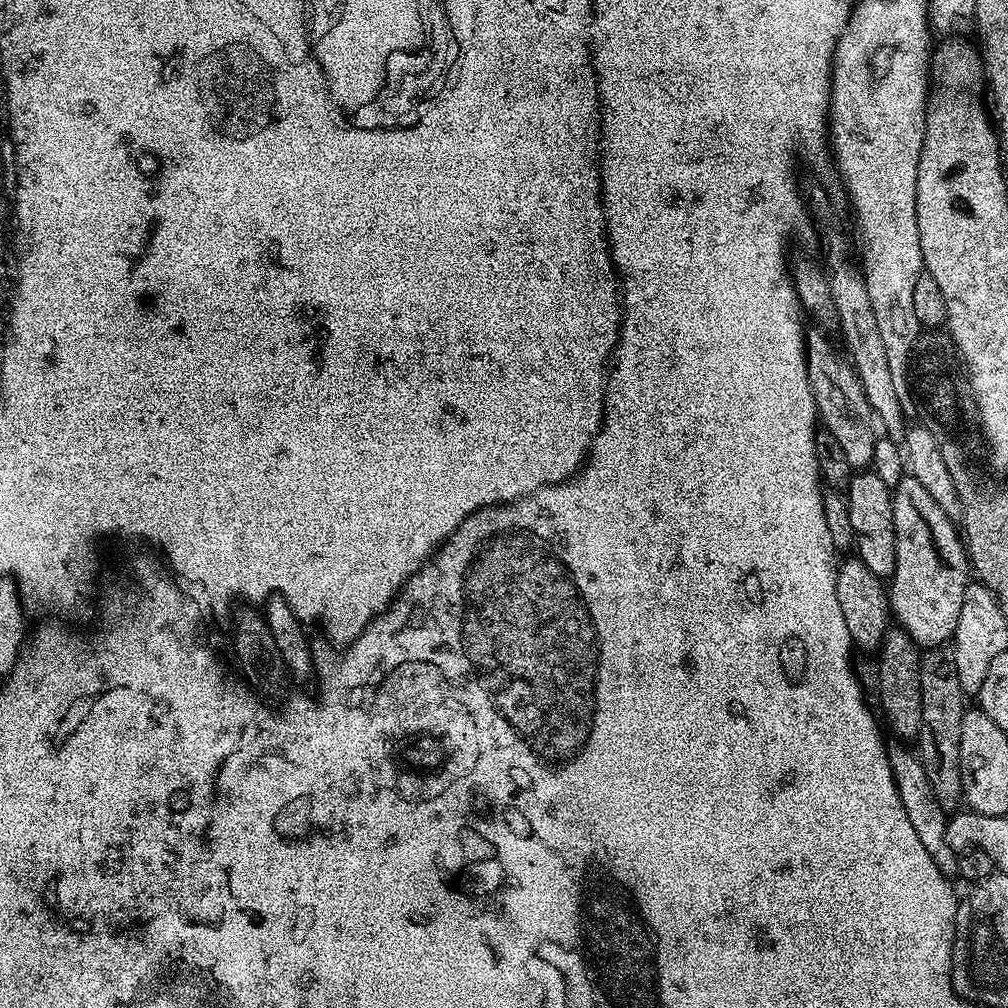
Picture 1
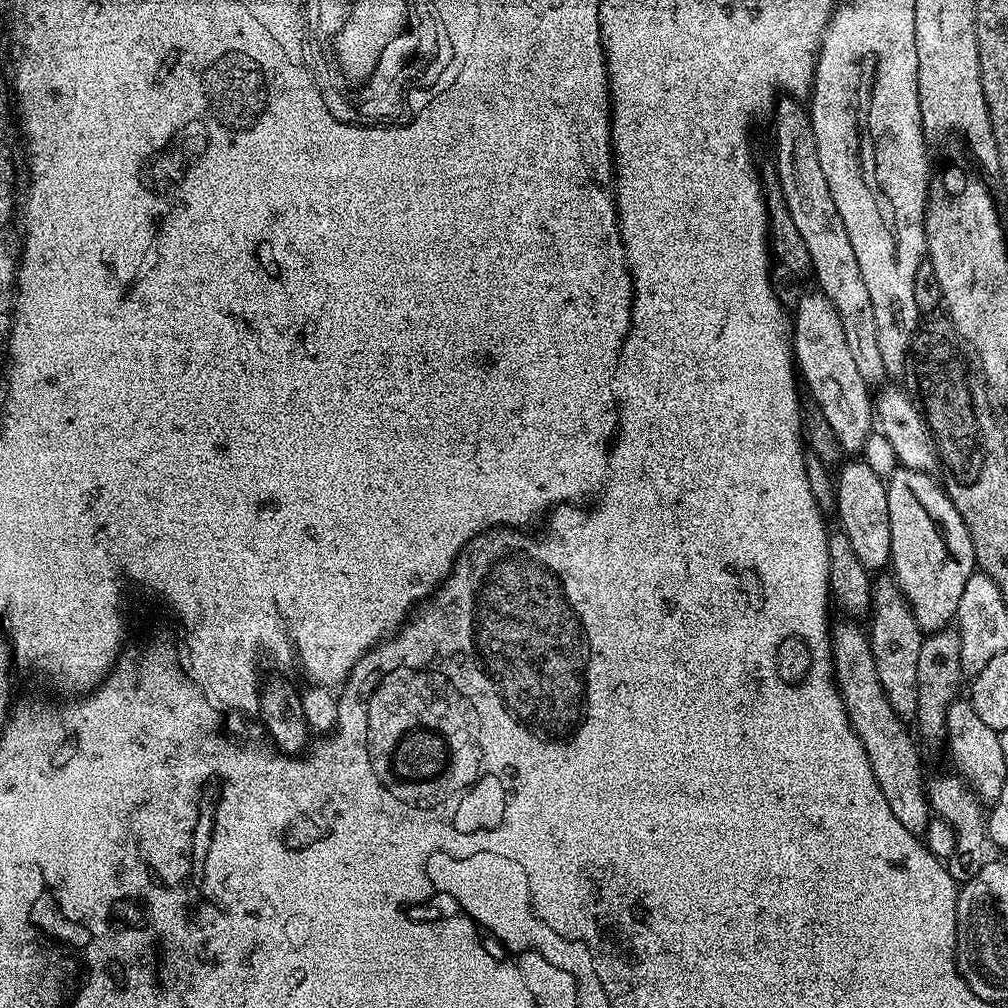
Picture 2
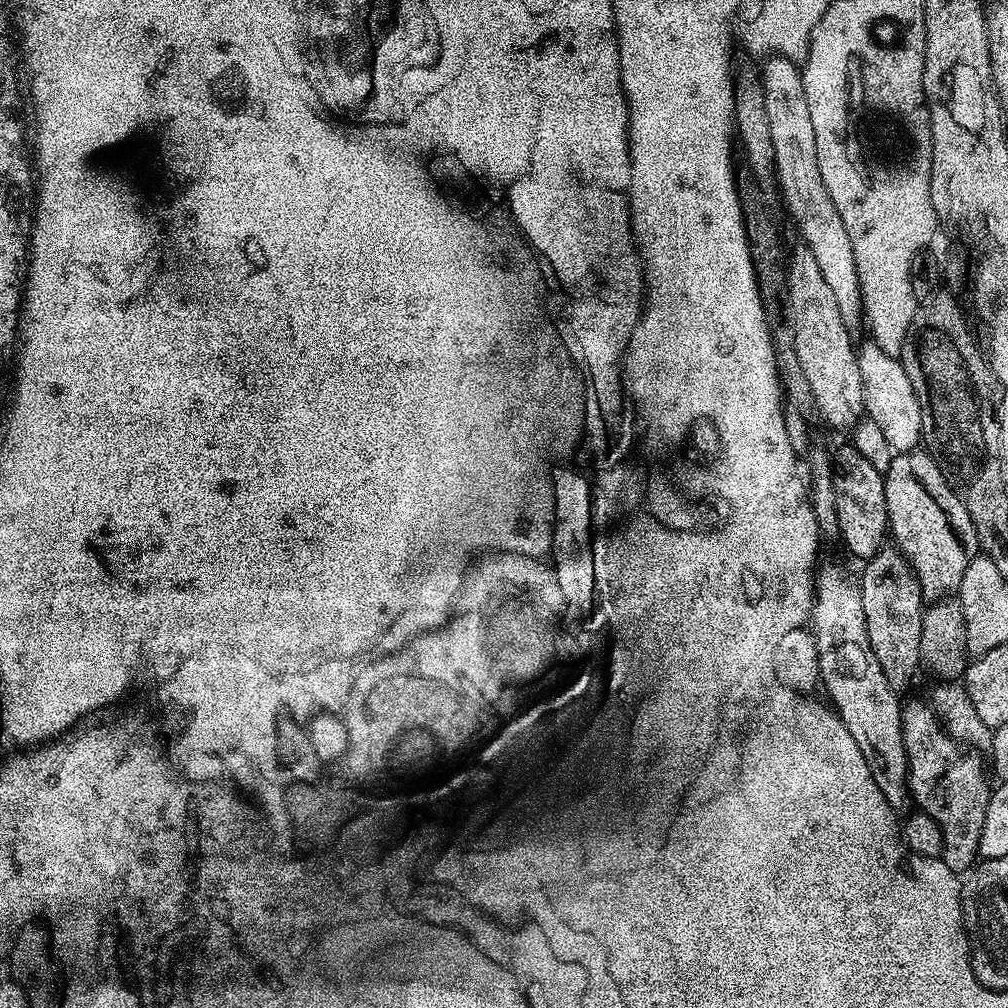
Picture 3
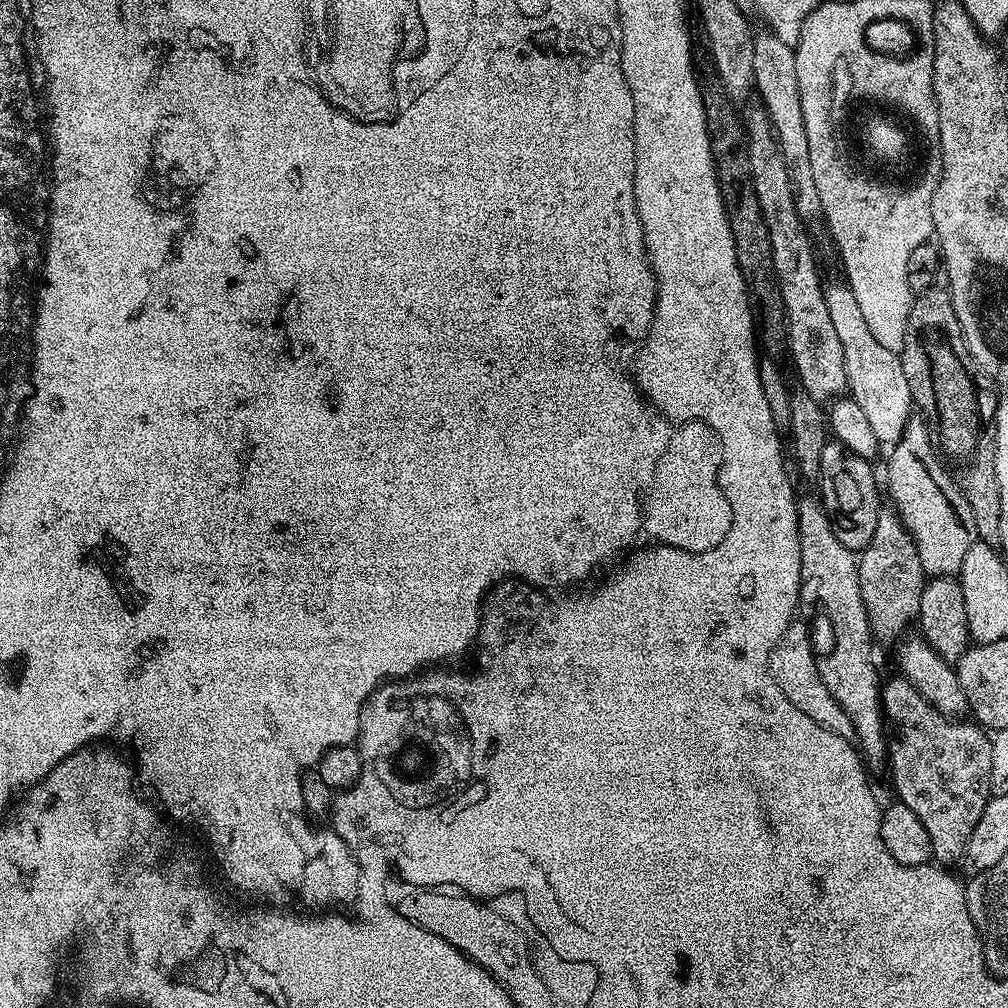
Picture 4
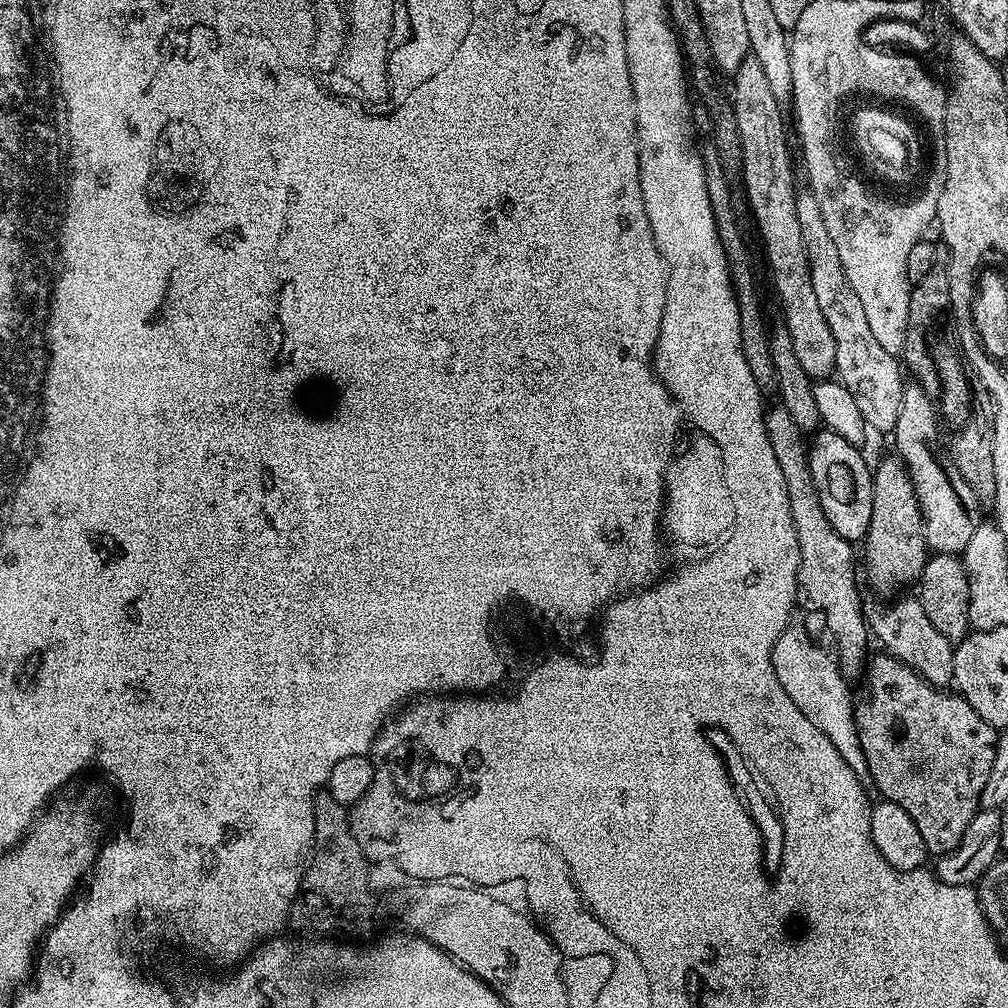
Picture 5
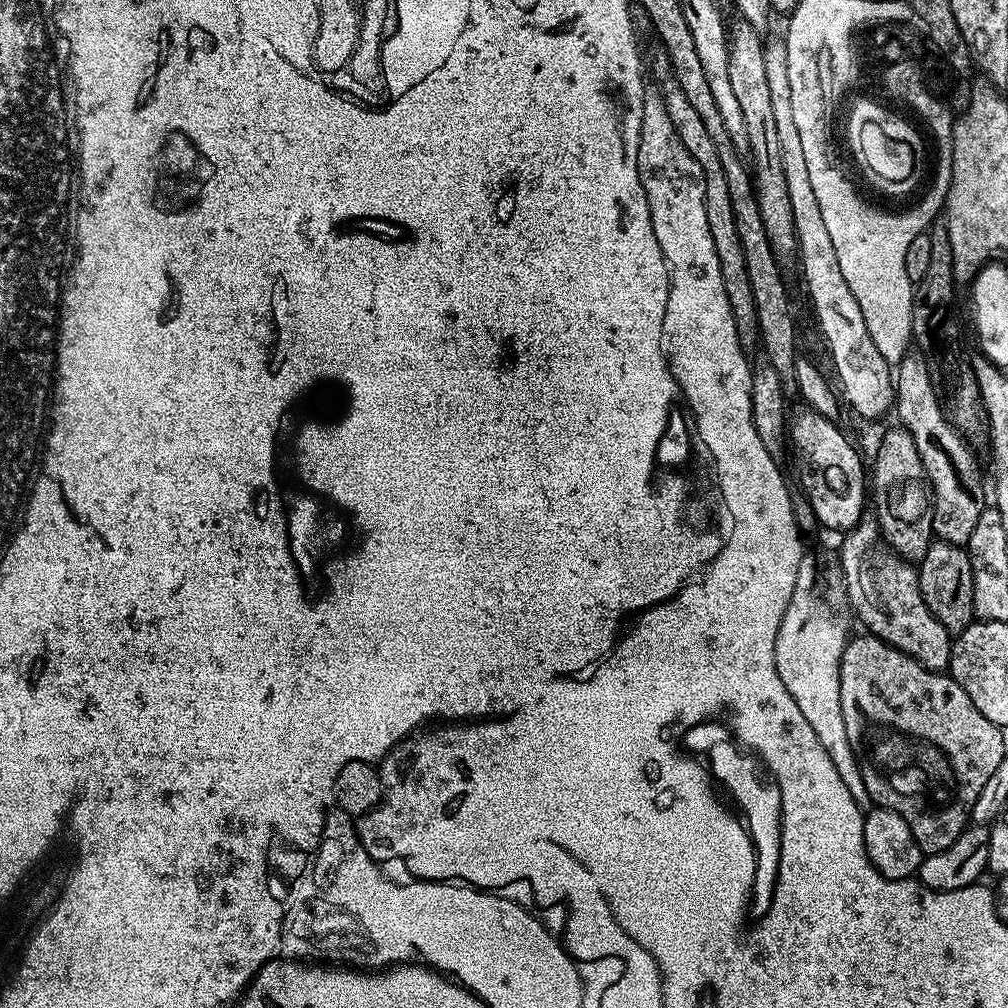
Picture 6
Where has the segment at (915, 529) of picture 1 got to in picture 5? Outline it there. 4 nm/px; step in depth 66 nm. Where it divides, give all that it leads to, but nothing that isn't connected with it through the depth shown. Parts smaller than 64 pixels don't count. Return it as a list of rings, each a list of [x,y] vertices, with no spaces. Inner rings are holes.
[[[915,382],[905,383],[902,406],[898,410],[898,422],[894,429],[896,436],[895,455],[908,467],[912,483],[916,486],[916,497],[924,519],[924,537],[933,553],[951,552],[963,554],[966,542],[982,522],[982,502],[970,490],[970,486],[958,474],[958,470],[942,447],[942,433],[938,427],[936,411],[926,398],[922,386]]]

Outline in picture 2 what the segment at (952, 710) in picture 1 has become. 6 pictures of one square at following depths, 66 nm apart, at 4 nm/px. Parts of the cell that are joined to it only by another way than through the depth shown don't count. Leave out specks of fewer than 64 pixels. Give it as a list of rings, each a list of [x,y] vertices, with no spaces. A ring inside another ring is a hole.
[[[947,626],[938,632],[927,633],[922,642],[922,650],[918,654],[918,710],[914,724],[920,727],[920,732],[936,744],[945,739],[948,734],[946,710],[961,695],[960,683],[966,680],[962,670],[962,638],[955,627]]]

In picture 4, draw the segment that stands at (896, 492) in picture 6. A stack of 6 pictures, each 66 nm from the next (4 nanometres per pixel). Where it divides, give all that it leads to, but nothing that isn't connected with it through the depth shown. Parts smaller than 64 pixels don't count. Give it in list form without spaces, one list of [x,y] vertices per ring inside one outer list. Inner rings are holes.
[[[881,510],[874,538],[870,538],[870,546],[866,546],[858,556],[858,586],[862,590],[862,602],[866,606],[872,635],[877,641],[899,641],[911,629],[908,628],[911,624],[913,627],[920,615],[920,599],[925,583],[926,577],[912,533],[906,530],[895,511]]]

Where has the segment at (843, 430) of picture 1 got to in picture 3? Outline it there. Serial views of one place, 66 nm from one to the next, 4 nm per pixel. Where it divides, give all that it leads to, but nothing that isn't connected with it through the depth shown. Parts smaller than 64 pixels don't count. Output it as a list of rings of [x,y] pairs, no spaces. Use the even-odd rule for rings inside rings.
[[[796,242],[786,256],[786,290],[784,291],[784,315],[794,334],[794,351],[798,353],[798,362],[806,374],[806,382],[810,382],[810,394],[814,394],[814,402],[820,411],[820,419],[832,428],[851,429],[865,415],[862,398],[862,376],[858,374],[856,351],[850,338],[850,329],[838,314],[838,302],[826,286],[822,278],[822,270],[814,254],[810,254],[808,245]]]

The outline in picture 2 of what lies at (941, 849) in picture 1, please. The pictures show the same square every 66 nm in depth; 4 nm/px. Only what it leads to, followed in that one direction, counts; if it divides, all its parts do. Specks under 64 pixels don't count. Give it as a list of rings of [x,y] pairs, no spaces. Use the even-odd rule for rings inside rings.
[[[846,623],[850,624],[840,624],[837,628],[835,625],[831,629],[830,647],[836,687],[844,699],[852,729],[858,734],[866,756],[870,758],[870,768],[874,770],[874,778],[878,778],[882,794],[886,794],[890,810],[894,810],[894,818],[898,818],[898,822],[914,834],[927,833],[928,822],[933,819],[934,813],[928,802],[920,752],[908,733],[909,725],[894,714],[894,706],[890,706],[890,698],[886,698],[886,690],[882,690],[882,682],[878,682],[878,670],[874,666],[867,631],[856,625],[859,623]]]

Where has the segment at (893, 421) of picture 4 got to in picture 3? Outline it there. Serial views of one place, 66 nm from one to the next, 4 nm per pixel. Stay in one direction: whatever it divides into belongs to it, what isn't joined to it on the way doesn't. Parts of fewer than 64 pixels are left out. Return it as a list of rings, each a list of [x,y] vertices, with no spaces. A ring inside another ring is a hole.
[[[865,340],[865,344],[861,347],[859,345],[855,351],[858,374],[862,376],[862,398],[866,416],[882,430],[893,453],[913,451],[921,443],[924,430],[922,410],[918,406],[914,386],[910,386],[910,378],[906,378],[906,370],[897,357],[886,354],[875,340]]]

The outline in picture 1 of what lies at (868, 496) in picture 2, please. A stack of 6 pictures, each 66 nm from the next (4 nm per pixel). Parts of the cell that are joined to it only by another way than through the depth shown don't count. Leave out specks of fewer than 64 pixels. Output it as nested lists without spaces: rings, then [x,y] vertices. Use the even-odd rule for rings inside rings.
[[[860,470],[848,481],[846,499],[853,526],[854,552],[871,573],[881,578],[890,578],[896,565],[894,550],[894,510],[892,509],[893,489],[889,481],[876,470]]]

